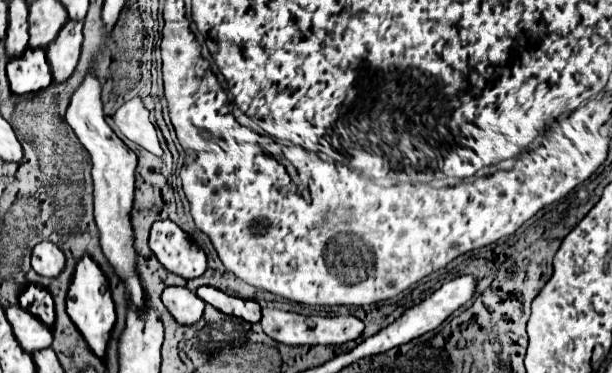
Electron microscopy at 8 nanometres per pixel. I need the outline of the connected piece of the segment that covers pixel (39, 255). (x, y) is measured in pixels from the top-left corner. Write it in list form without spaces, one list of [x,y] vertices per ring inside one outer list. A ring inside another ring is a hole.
[[[49,241],[35,245],[31,253],[31,267],[43,277],[59,277],[61,271],[65,269],[65,261],[67,259],[63,251],[55,243],[49,243]]]

